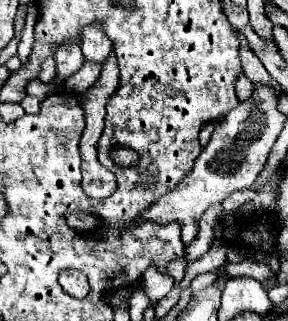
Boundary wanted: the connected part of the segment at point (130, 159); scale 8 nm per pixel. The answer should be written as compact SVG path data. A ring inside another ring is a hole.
M118 147L118 149L114 149L112 151L112 159L120 165L134 165L134 161L136 161L136 153L134 151L128 151L128 149L124 149L124 147Z

